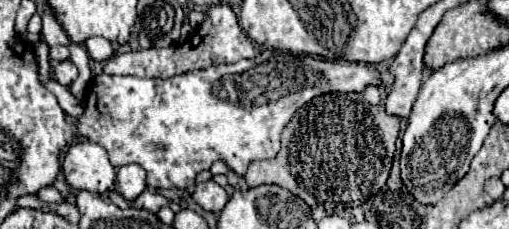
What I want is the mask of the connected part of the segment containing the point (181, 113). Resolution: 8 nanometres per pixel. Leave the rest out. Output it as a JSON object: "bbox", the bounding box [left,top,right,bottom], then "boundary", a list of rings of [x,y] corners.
{"bbox":[77,50,381,192],"boundary":[[[263,50],[255,60],[239,60],[235,64],[191,70],[167,80],[99,74],[89,86],[85,112],[77,120],[77,130],[87,140],[105,148],[115,168],[139,164],[147,172],[149,186],[193,192],[195,176],[209,170],[215,160],[223,160],[231,170],[243,176],[253,160],[277,156],[281,130],[293,118],[295,110],[301,108],[301,104],[307,104],[313,96],[327,92],[363,92],[367,84],[381,84],[381,76],[363,62],[293,56],[277,50]]]}

